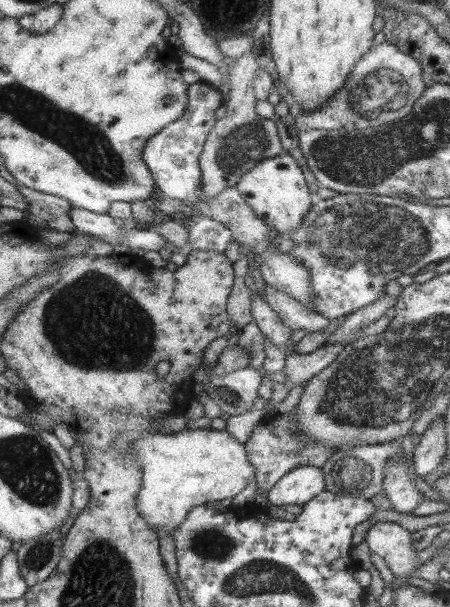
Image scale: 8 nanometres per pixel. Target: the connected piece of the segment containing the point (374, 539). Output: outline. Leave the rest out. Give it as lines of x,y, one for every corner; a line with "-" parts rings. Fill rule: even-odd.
370,520
369,524
371,525
370,530
368,531
364,541
367,541
370,547
370,553
375,553
375,555
379,555
379,557
383,557
383,561
387,563
387,567
392,571
394,577
411,577
414,573
422,566
421,560
417,556
417,550
413,547
413,539
411,538
411,532
408,532
401,525
397,524
397,522
377,522
373,524

